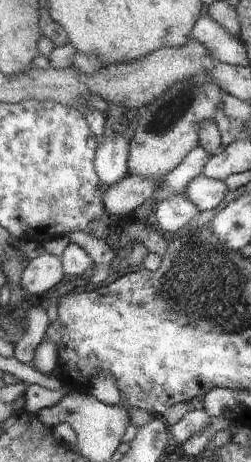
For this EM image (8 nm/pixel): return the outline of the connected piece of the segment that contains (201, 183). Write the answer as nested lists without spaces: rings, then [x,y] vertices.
[[[199,174],[187,184],[185,195],[195,203],[200,211],[213,210],[228,193],[225,181],[207,178]]]

